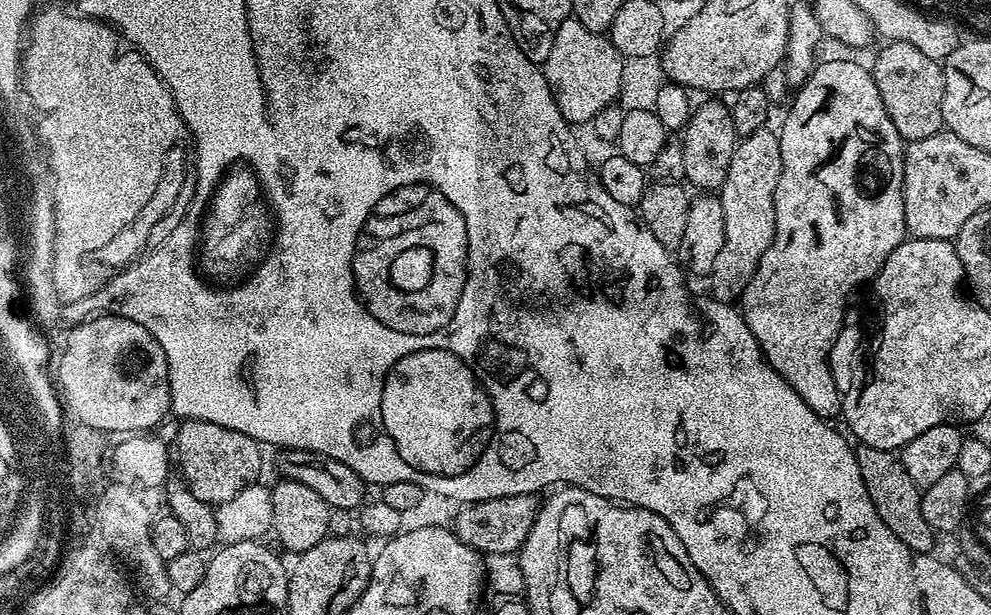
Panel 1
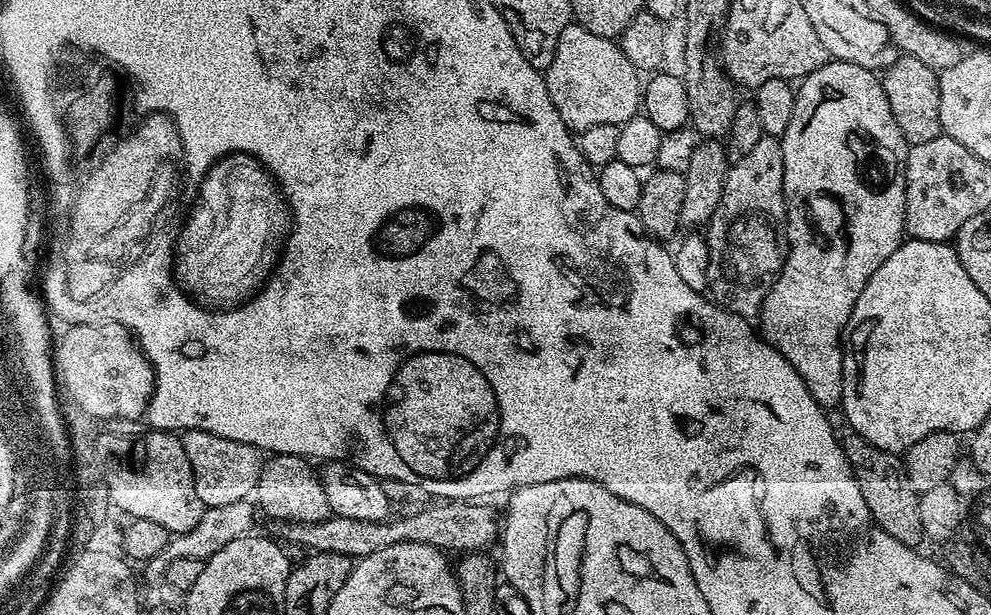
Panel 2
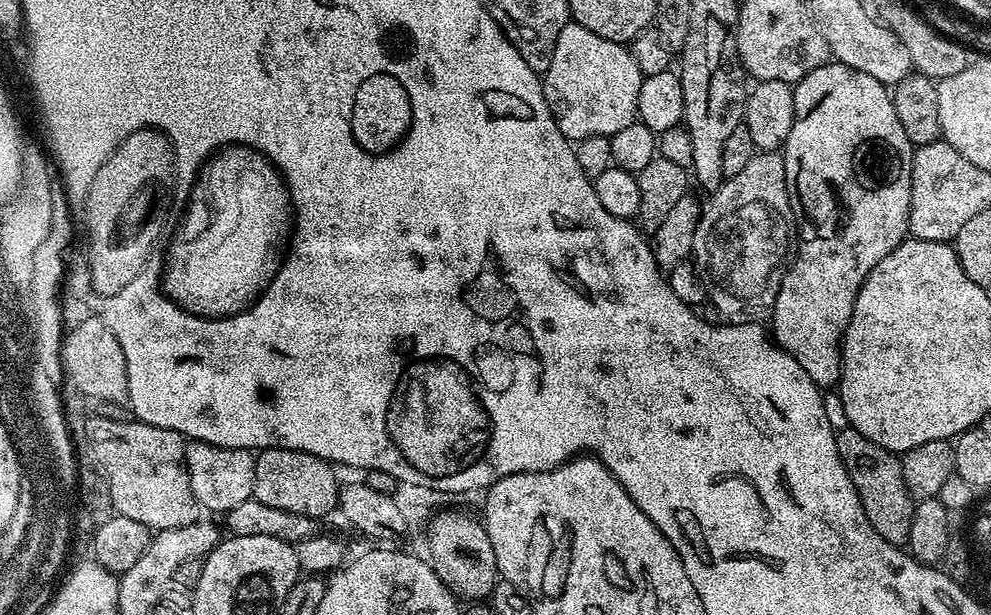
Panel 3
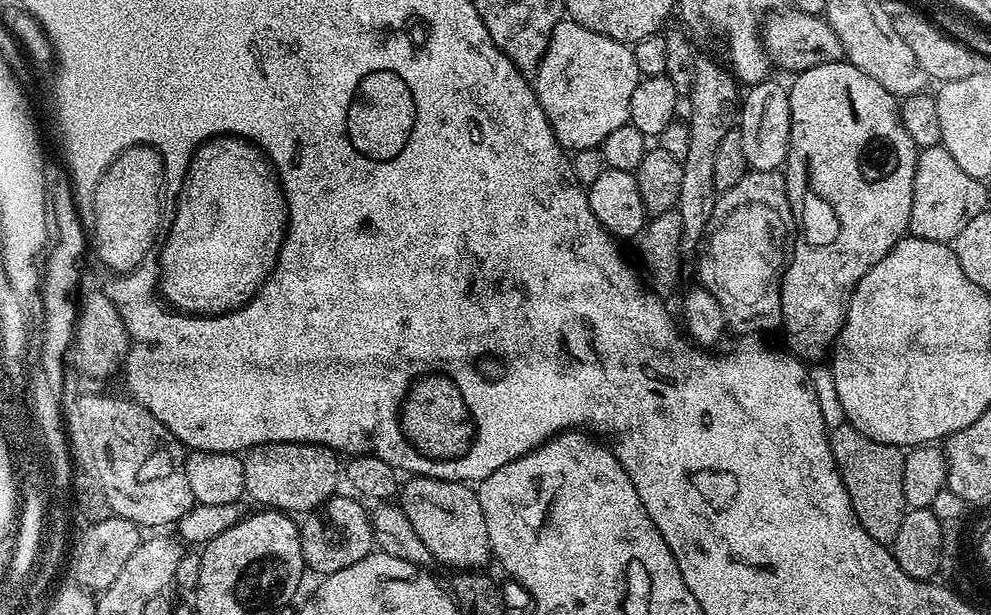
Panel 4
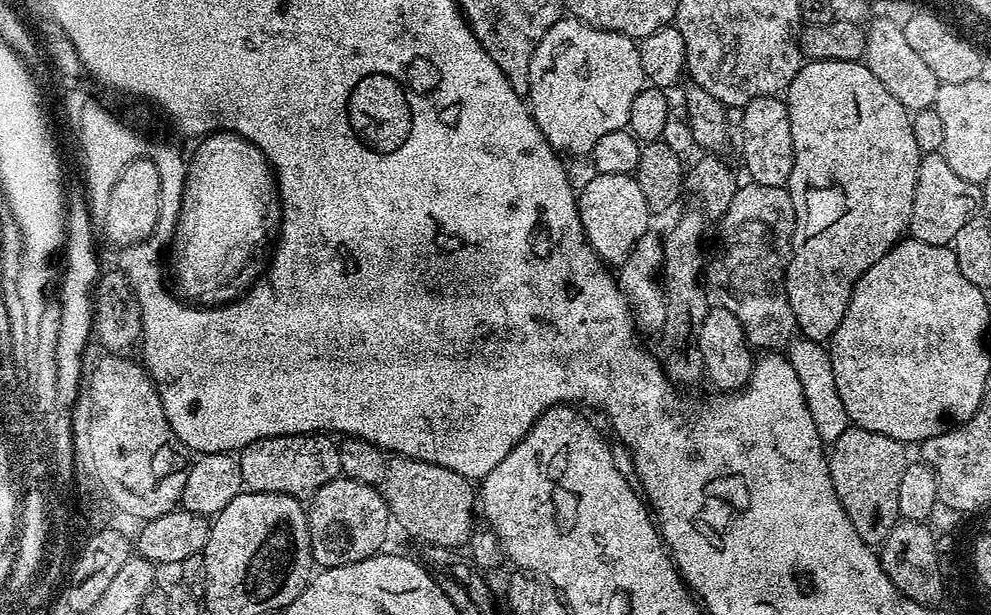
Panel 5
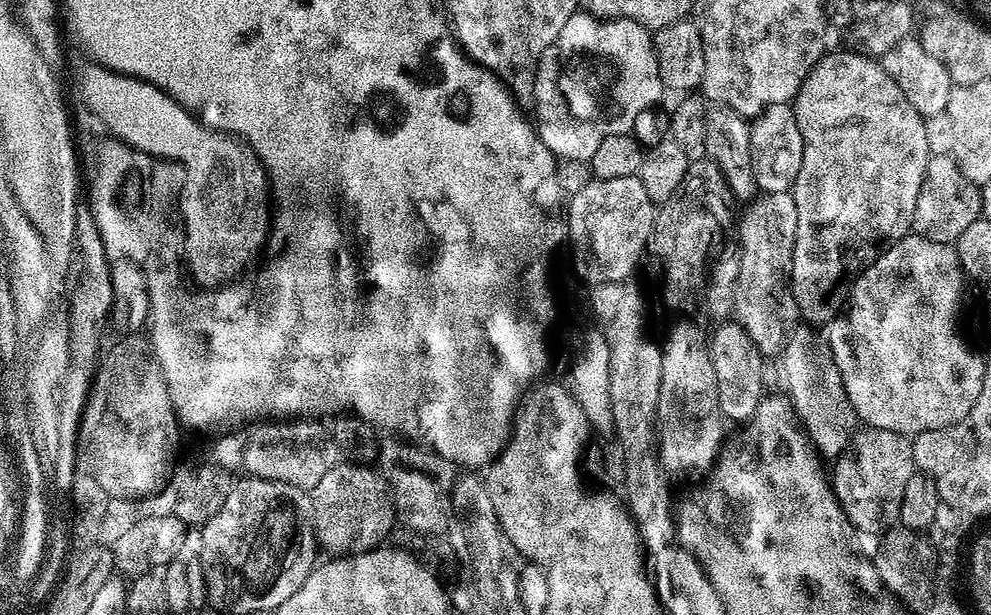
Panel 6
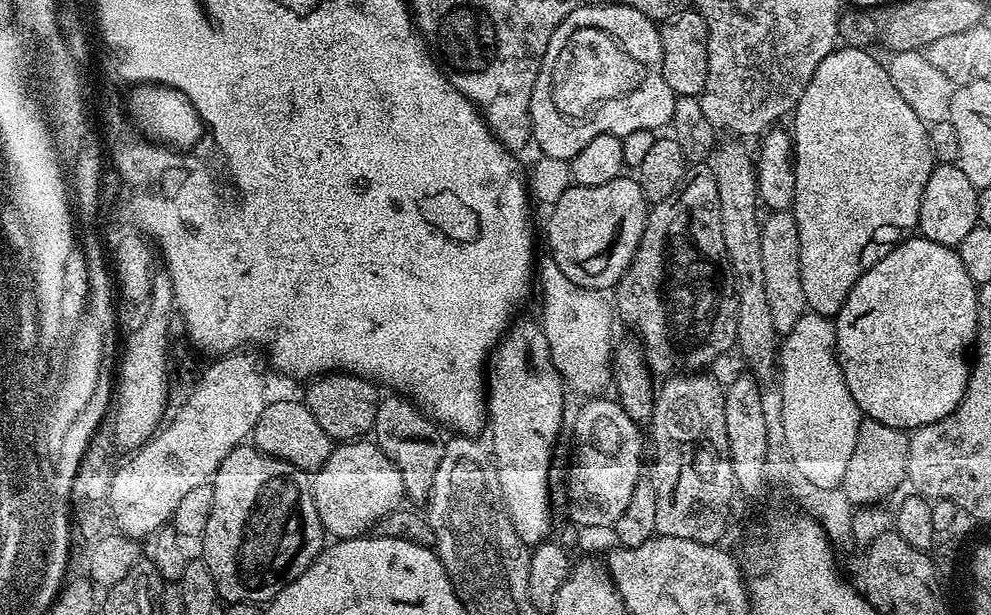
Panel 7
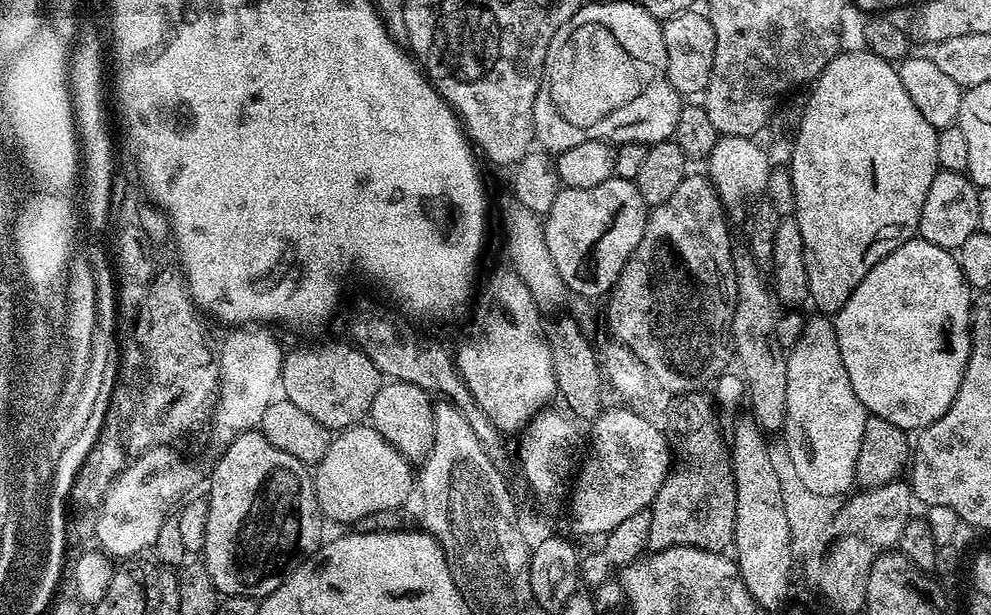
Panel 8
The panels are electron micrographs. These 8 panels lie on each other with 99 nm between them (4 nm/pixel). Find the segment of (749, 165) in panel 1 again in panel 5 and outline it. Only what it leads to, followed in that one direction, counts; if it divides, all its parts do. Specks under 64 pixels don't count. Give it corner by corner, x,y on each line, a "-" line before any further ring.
746,184
745,188
737,187
734,198
727,201
728,209
720,220
720,257
716,269
707,273
706,284
709,289
720,291
719,303
738,318
753,349
780,350
797,331
784,285
784,271
792,256
796,215
787,187

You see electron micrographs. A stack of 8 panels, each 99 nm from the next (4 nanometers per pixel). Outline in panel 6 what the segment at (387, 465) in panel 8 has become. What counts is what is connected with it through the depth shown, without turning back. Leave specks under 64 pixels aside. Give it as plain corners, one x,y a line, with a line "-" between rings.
341,462
322,477
322,482
310,490
312,497
312,526
317,545
333,557
351,556
357,552
370,552
387,541
397,523
396,503
392,500
392,490
387,480
375,467
364,462

